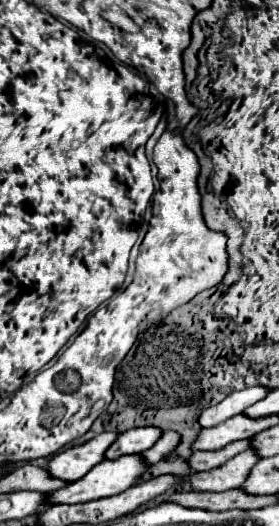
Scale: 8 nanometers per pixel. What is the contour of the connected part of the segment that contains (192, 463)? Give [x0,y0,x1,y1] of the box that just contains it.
[187,439,249,471]

